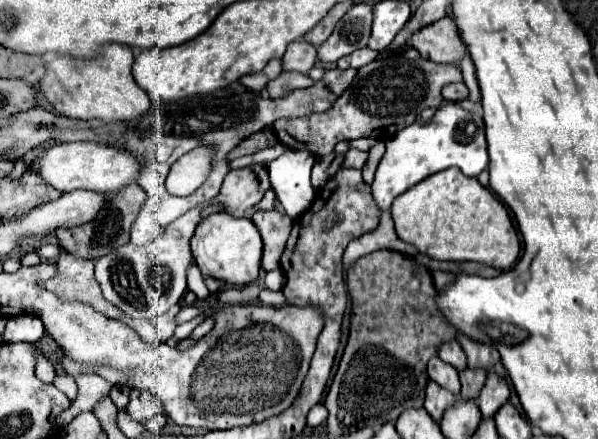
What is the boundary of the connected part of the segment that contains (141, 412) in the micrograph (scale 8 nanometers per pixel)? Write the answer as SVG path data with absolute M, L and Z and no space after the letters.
M132 389L130 391L130 403L126 407L126 411L130 411L130 417L136 421L144 421L156 413L162 411L162 407L158 405L156 395L152 395L146 389Z

